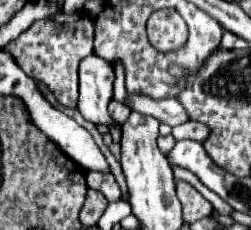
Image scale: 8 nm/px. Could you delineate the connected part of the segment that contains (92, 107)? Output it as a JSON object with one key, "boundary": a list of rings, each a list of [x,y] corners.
{"boundary":[[[87,56],[87,60],[81,62],[79,66],[79,112],[87,122],[105,124],[105,126],[117,126],[121,128],[119,122],[115,122],[107,110],[107,104],[113,98],[113,82],[115,82],[115,72],[107,60],[99,56]]]}

